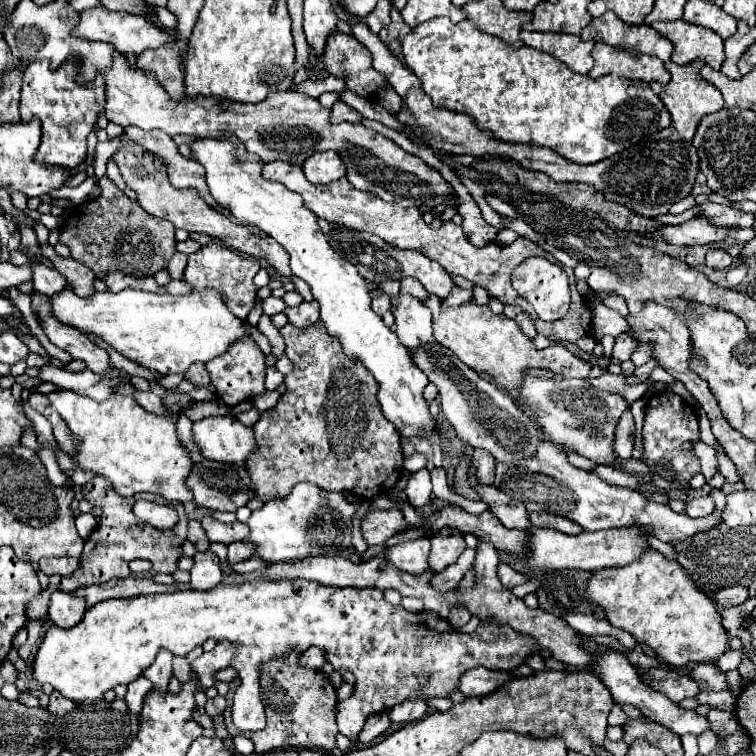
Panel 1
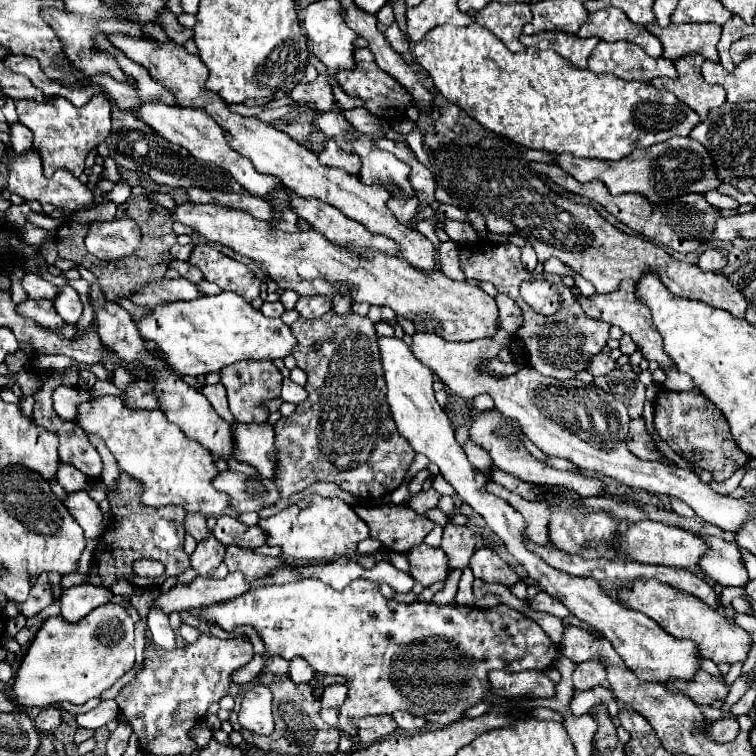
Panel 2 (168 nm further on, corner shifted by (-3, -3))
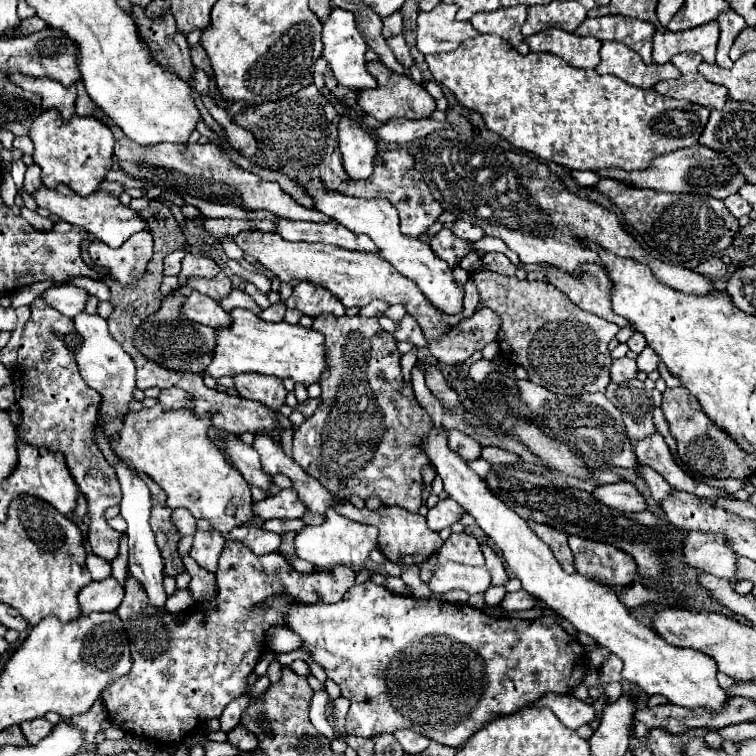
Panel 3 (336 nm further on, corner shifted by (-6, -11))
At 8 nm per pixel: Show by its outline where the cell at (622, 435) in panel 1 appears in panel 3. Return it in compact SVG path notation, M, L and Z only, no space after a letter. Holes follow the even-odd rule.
M660 434L648 436L644 440L640 440L636 444L636 456L642 464L648 464L650 468L654 468L658 474L664 476L664 480L668 480L668 484L676 490L684 490L696 496L712 496L712 498L728 498L728 500L736 500L734 494L726 492L724 488L712 488L704 482L696 482L694 478L690 478L688 474L682 472L682 468L674 462L668 444L664 442L664 438Z

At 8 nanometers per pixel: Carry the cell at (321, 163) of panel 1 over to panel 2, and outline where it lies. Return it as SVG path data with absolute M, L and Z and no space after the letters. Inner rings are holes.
M327 140L325 150L319 154L319 162L323 166L335 166L335 168L343 168L349 174L357 174L361 170L361 162L359 156L353 156L349 152L345 152L335 140Z

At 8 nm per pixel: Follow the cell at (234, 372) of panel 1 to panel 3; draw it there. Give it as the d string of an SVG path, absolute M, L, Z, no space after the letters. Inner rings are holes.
M236 376L236 390L238 396L244 396L248 400L258 400L262 404L268 404L268 408L280 408L286 400L286 388L282 380L276 380L274 376Z

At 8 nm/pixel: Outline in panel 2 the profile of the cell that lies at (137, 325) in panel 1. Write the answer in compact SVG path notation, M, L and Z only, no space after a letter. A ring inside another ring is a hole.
M235 292L159 304L149 308L141 318L133 318L133 322L137 324L141 338L155 344L161 358L181 376L219 372L223 366L239 360L285 358L295 348L295 336L281 318L265 318Z

